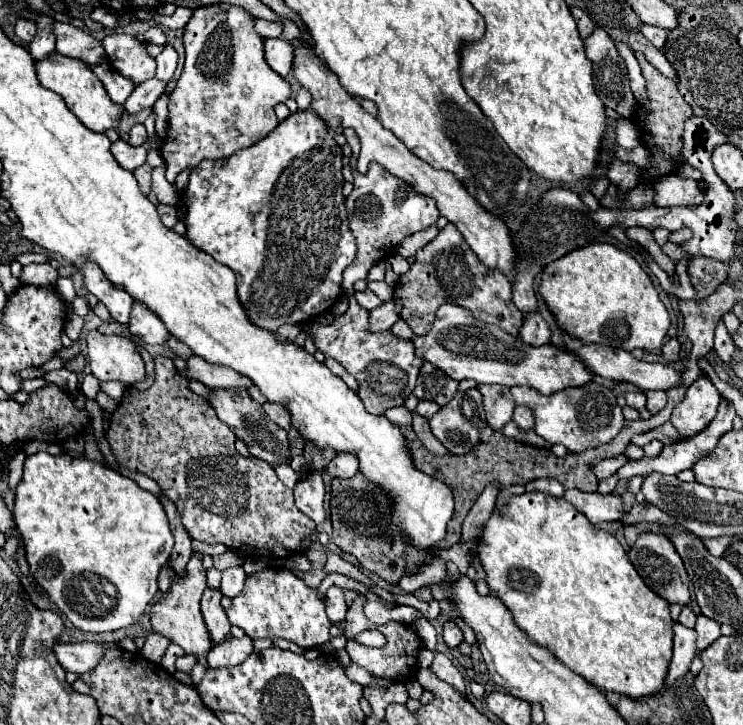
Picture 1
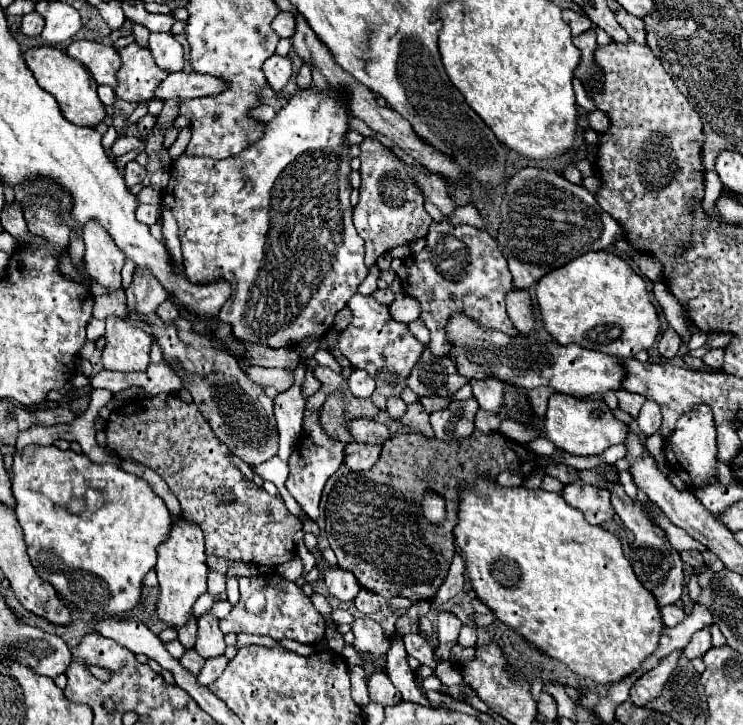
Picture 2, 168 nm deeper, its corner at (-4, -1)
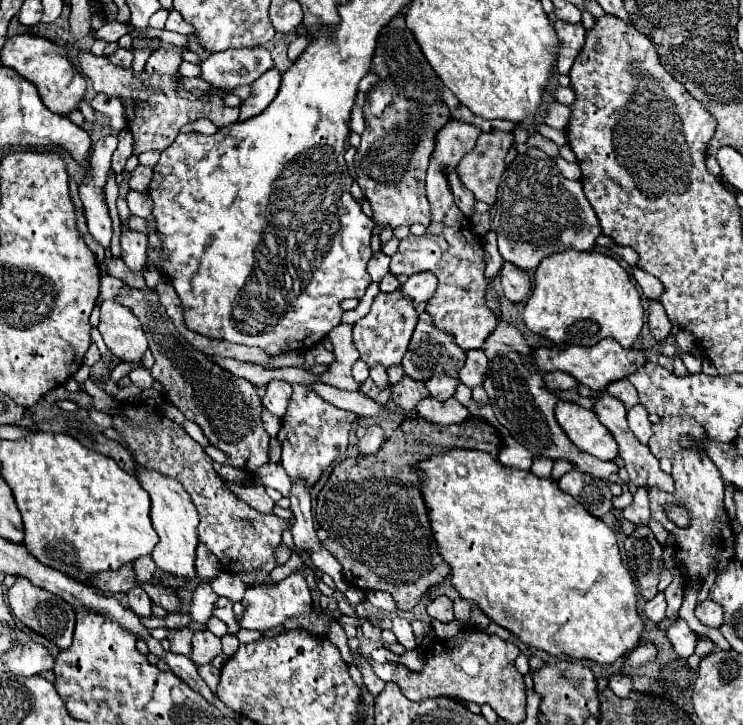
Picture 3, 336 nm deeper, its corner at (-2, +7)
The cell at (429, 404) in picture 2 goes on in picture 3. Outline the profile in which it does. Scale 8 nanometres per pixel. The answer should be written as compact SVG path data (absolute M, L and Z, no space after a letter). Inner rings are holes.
M445 374L445 376L431 376L425 384L427 384L431 396L443 402L443 400L447 400L447 398L451 398L455 394L459 380Z

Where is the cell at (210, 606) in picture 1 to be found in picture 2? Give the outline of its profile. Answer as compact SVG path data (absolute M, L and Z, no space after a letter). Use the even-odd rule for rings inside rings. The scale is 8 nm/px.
M205 612L203 616L199 616L199 632L197 632L197 644L195 650L203 656L203 658L213 658L213 656L221 656L227 648L225 644L225 634L219 628L219 618L213 616L213 612Z

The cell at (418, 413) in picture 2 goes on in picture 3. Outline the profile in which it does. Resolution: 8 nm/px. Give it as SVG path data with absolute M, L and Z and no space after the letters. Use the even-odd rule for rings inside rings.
M403 376L395 386L391 386L393 390L393 402L403 410L403 412L411 412L419 400L429 396L429 390L425 388L425 382L421 380L413 380L409 376Z

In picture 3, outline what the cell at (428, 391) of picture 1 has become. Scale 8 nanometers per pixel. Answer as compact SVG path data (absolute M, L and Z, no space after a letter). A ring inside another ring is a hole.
M423 312L419 316L415 330L413 330L413 336L411 336L411 342L409 342L409 348L403 356L401 366L403 366L405 374L411 376L413 380L427 380L431 376L441 376L441 374L457 376L459 368L463 366L463 358L465 358L465 352L455 344L453 336L449 332L435 328L433 318L427 312Z

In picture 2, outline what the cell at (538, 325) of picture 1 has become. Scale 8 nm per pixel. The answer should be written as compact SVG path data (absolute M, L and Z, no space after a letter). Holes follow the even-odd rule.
M511 290L507 296L507 312L511 322L517 326L521 334L535 332L535 316L533 316L533 304L527 290Z

